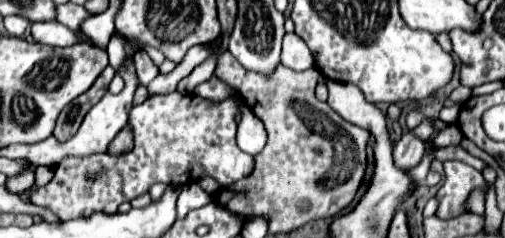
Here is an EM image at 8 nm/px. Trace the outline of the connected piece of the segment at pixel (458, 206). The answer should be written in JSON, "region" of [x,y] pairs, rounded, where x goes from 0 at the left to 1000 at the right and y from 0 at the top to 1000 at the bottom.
{"region":[[[903,672],[879,681],[879,765],[875,790],[863,807],[867,840],[867,882],[863,908],[883,924],[883,916],[907,916],[915,899],[927,899],[931,882],[923,874],[927,824],[935,798],[962,798],[966,765],[954,748],[954,731]]]}

